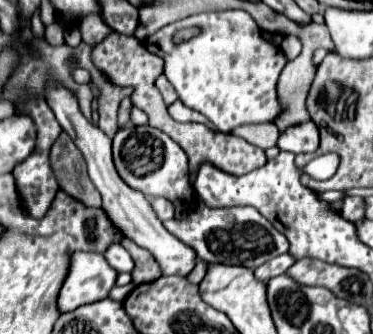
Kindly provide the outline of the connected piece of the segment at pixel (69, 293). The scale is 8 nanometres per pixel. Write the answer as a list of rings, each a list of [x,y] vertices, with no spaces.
[[[73,252],[67,278],[59,290],[59,312],[73,312],[83,304],[93,304],[107,298],[115,286],[117,272],[107,264],[103,254],[97,252]]]

